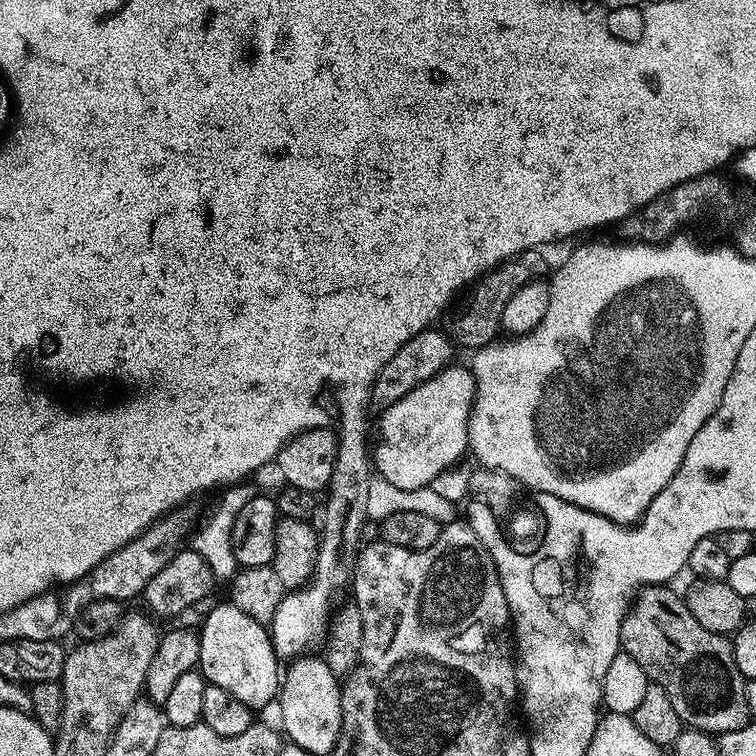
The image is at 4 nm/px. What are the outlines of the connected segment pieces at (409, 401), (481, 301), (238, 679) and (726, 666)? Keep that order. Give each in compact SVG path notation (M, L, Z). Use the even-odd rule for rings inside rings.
M449 366L443 368L438 374L434 374L426 382L422 382L414 390L410 390L410 394L406 394L398 402L394 402L389 408L383 409L380 420L380 441L375 441L374 444L374 468L381 477L384 477L388 482L392 482L404 490L418 490L419 487L426 487L436 482L436 479L447 470L451 464L456 464L460 460L460 455L463 452L469 451L468 446L468 418L472 412L472 401L476 396L476 379L472 376L471 367L464 366L464 368L456 368L457 366Z
M527 248L525 252L520 252L517 256L497 264L495 268L485 272L479 280L475 281L471 289L472 297L469 298L464 313L449 328L446 328L446 335L453 345L460 347L461 344L464 348L479 350L493 343L501 335L500 319L502 310L506 310L506 302L514 298L514 294L521 286L541 275L540 271L544 268L542 253L543 251L535 248Z
M230 602L217 603L216 608L208 610L203 618L204 625L198 628L198 670L204 679L214 686L222 686L222 690L246 702L250 709L264 708L271 700L273 703L282 683L282 664L272 645L269 629L261 621L250 618L250 614L242 614L242 610Z
M649 584L635 593L636 600L634 596L620 623L622 651L630 654L630 658L634 658L634 662L638 662L642 670L646 670L651 683L660 684L662 690L670 694L670 703L674 710L678 710L678 718L689 729L709 734L742 730L748 725L750 713L746 706L745 678L738 670L732 640L701 626L698 618L694 618L694 614L690 614L690 610L684 605L683 595L679 591L671 592L670 589L671 587L663 584Z

